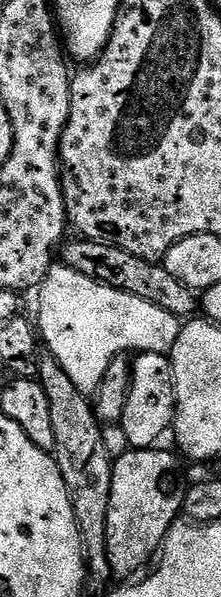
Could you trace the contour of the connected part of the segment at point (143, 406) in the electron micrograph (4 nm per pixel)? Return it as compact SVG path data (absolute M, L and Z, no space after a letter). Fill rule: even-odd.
M144 351L134 356L131 364L129 401L121 426L125 429L127 446L131 449L151 449L163 434L172 430L175 422L175 378L170 358L158 351Z

